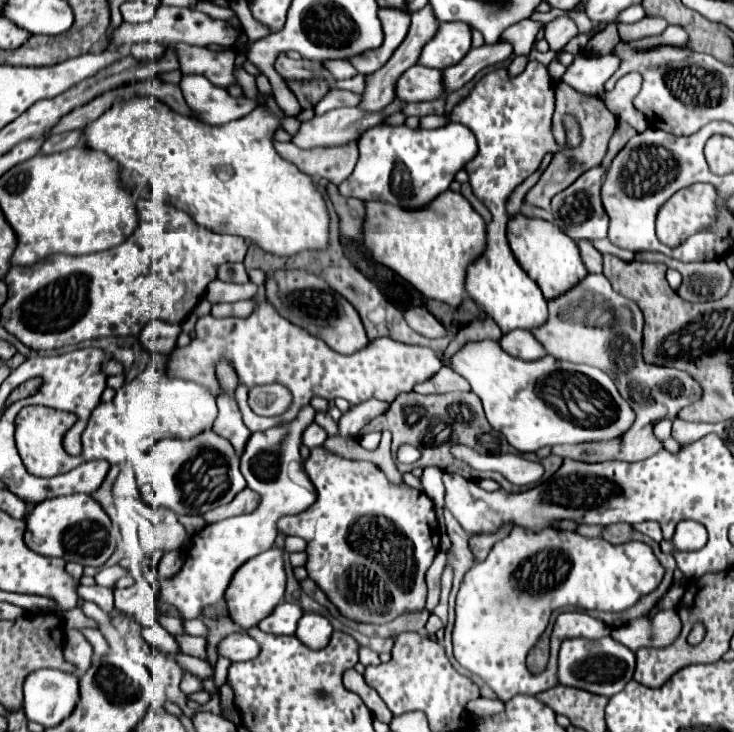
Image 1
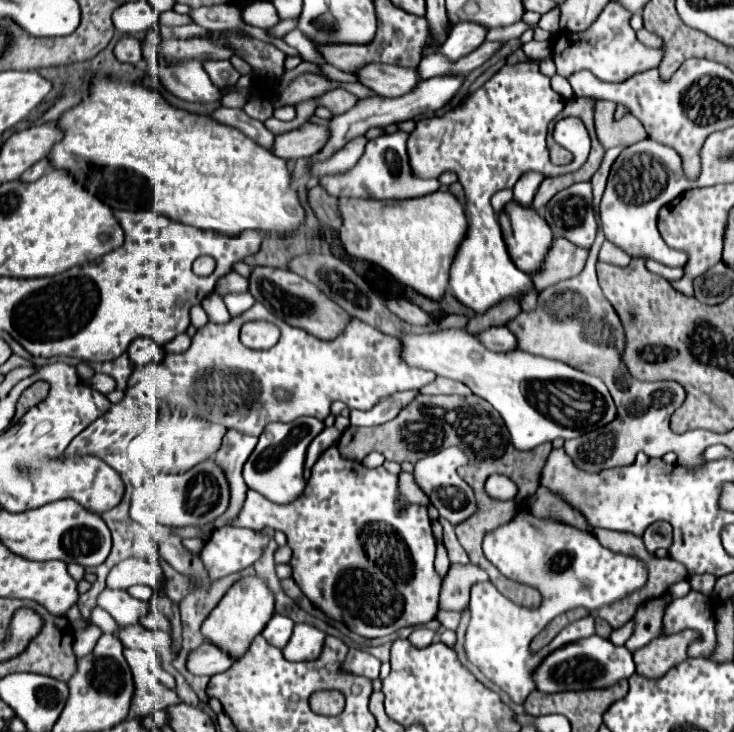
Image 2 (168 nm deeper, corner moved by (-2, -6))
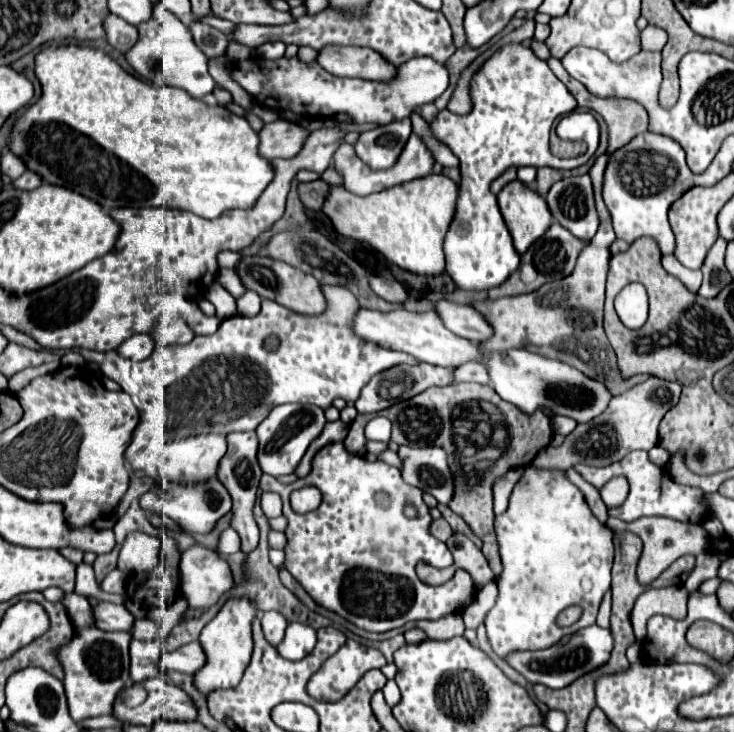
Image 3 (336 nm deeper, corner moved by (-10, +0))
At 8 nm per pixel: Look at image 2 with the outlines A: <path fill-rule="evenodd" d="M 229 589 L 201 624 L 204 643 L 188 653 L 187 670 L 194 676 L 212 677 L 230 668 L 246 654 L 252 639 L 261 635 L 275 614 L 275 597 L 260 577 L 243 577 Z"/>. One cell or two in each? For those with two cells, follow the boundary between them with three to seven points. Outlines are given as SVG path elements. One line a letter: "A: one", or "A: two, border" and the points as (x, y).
A: two, border (205, 641), (213, 643), (236, 661)

